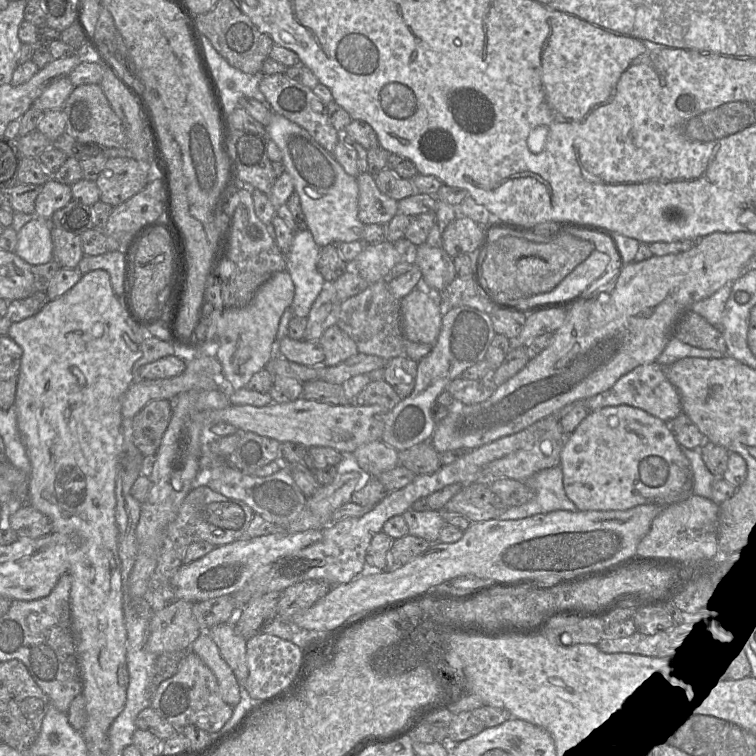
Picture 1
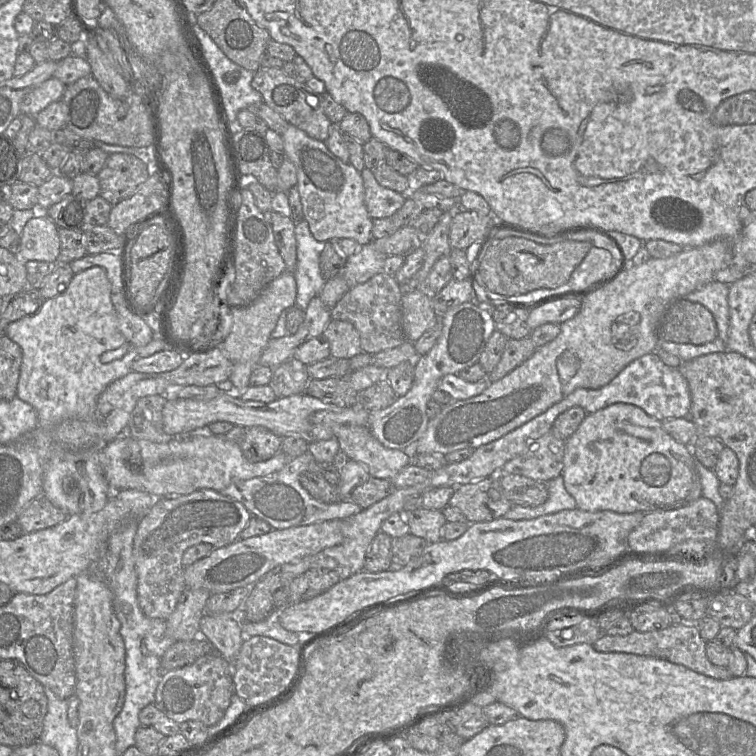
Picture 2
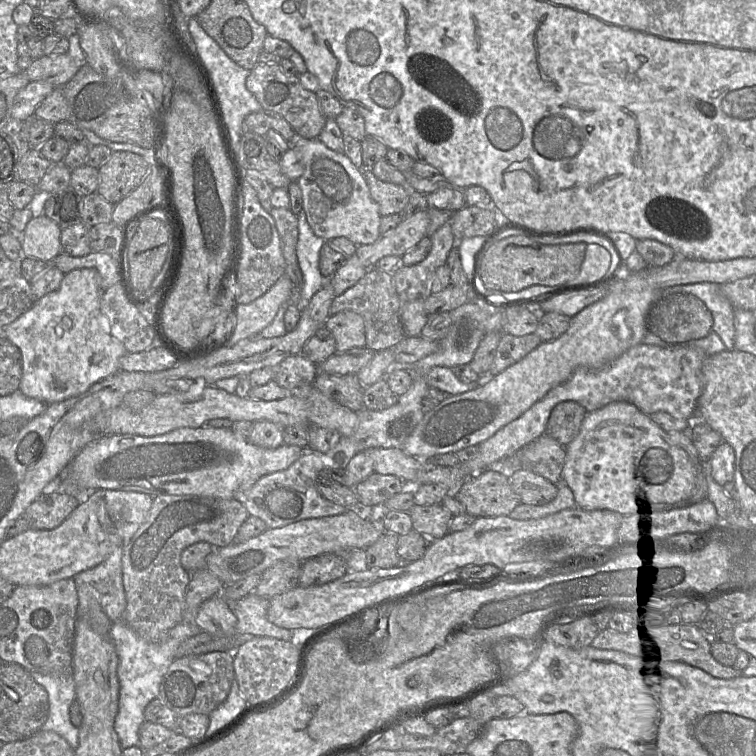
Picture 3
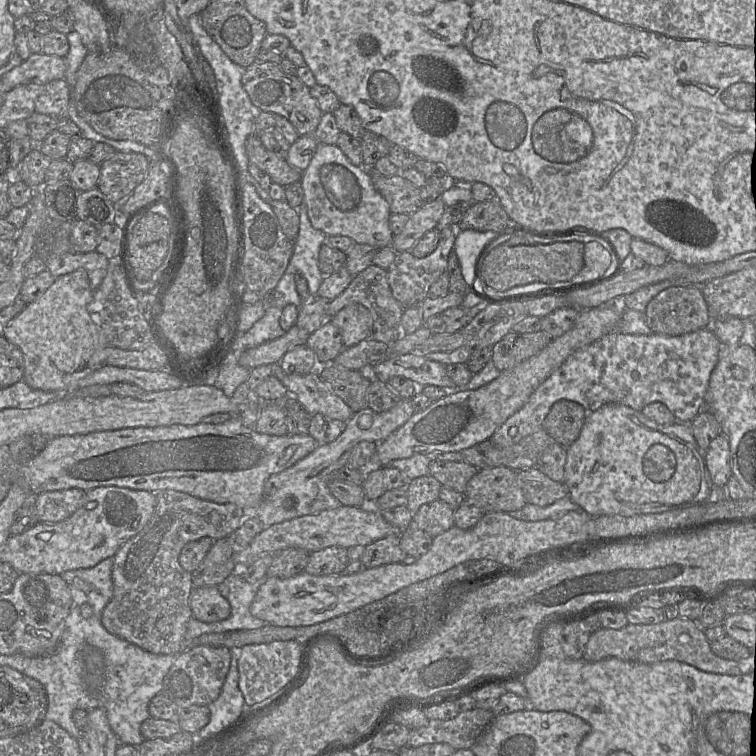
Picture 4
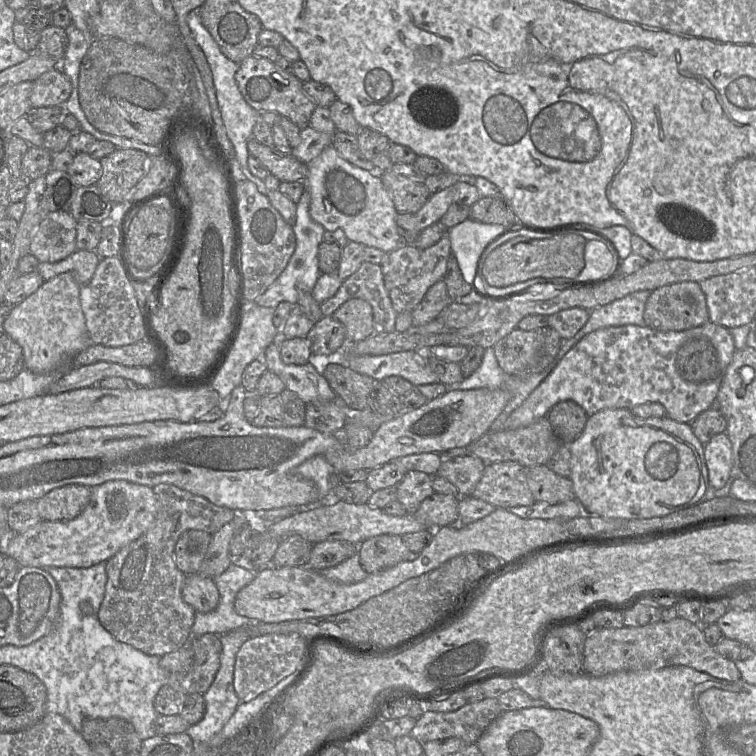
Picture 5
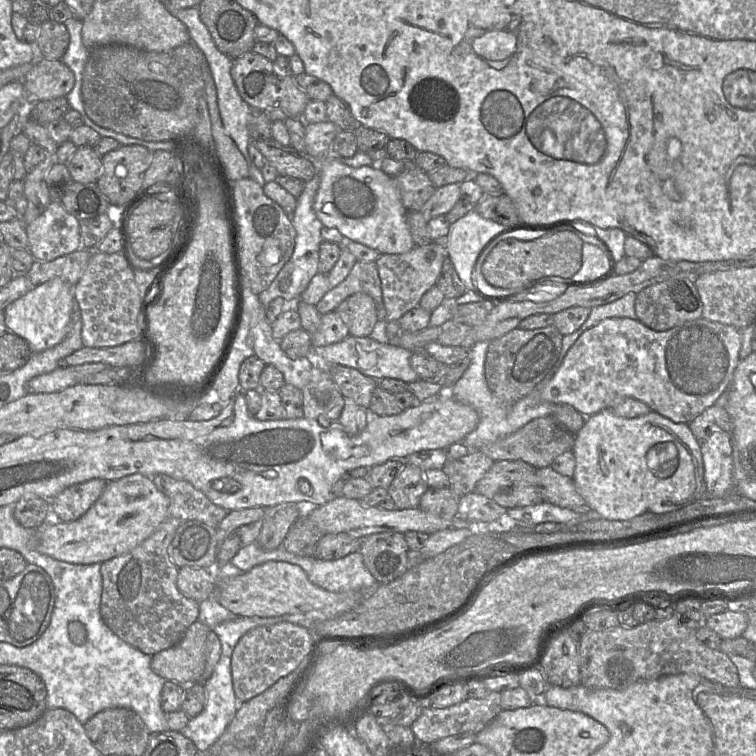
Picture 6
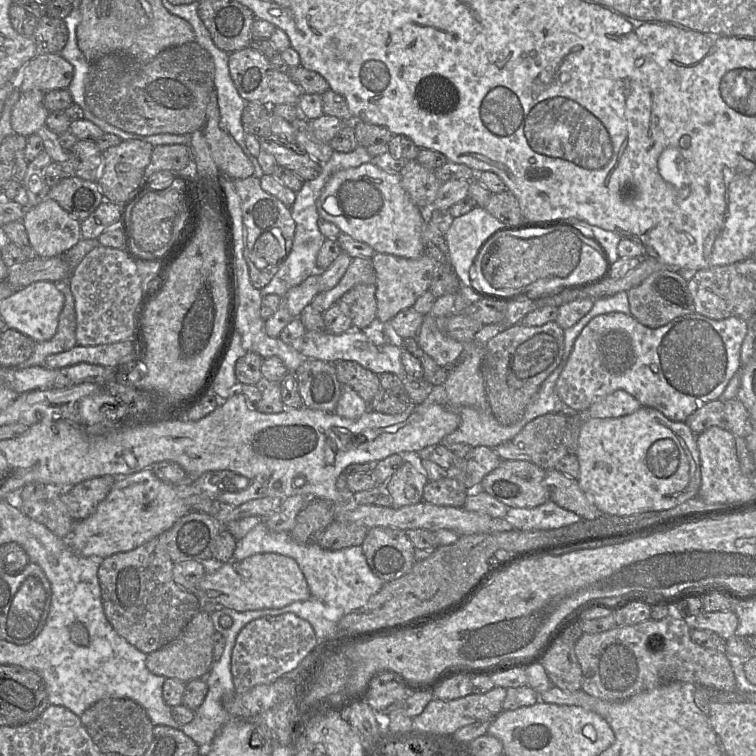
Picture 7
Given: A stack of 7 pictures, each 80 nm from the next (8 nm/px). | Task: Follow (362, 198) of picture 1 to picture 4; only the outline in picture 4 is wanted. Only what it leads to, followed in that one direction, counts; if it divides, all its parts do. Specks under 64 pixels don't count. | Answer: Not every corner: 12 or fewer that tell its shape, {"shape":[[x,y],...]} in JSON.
{"shape":[[369,170],[391,213],[411,215],[420,188],[400,174]]}

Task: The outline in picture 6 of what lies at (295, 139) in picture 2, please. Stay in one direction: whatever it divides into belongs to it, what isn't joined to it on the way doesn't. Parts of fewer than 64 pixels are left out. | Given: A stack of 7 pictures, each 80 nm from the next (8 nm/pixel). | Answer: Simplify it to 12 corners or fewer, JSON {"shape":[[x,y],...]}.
{"shape":[[317,160],[313,209],[381,254],[415,243],[395,178]]}

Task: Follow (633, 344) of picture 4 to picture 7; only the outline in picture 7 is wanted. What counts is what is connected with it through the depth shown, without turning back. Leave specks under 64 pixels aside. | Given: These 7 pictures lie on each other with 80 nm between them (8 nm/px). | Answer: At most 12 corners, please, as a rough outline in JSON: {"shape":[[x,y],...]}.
{"shape":[[598,315],[556,381],[568,411],[616,390],[684,422],[742,367],[749,323]]}

